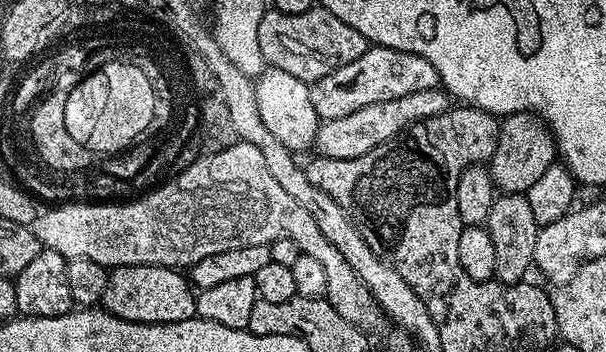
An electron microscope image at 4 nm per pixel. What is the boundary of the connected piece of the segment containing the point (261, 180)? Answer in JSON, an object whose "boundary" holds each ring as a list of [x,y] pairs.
{"boundary":[[[238,141],[237,144],[228,147],[226,150],[199,155],[196,163],[192,163],[187,169],[181,170],[177,175],[163,181],[157,189],[152,189],[149,193],[137,199],[127,200],[125,203],[62,203],[57,207],[48,207],[52,209],[43,208],[33,223],[33,231],[45,248],[56,251],[67,259],[71,257],[92,259],[96,263],[107,267],[117,267],[119,265],[162,265],[166,269],[177,269],[179,271],[189,270],[191,265],[200,263],[200,259],[208,259],[208,255],[220,255],[220,251],[232,251],[235,247],[270,246],[276,239],[293,239],[296,247],[300,247],[302,253],[312,255],[312,259],[317,259],[324,266],[324,271],[328,274],[328,291],[326,292],[325,300],[330,301],[332,307],[336,307],[336,311],[340,311],[340,315],[344,315],[344,319],[348,319],[353,325],[358,326],[363,331],[371,331],[370,329],[376,328],[381,321],[384,321],[381,307],[378,306],[376,299],[368,291],[366,284],[356,275],[356,271],[352,271],[352,267],[348,267],[348,259],[344,259],[344,255],[340,255],[340,251],[336,251],[336,247],[332,247],[332,243],[328,243],[328,239],[324,239],[324,235],[321,233],[320,227],[316,227],[316,219],[312,219],[311,213],[305,207],[300,207],[300,203],[296,203],[296,199],[292,199],[292,195],[288,195],[288,191],[284,191],[284,187],[280,187],[280,183],[276,183],[276,178],[270,174],[268,167],[264,163],[264,155],[260,155],[260,150],[257,147],[252,147],[246,141]]]}

